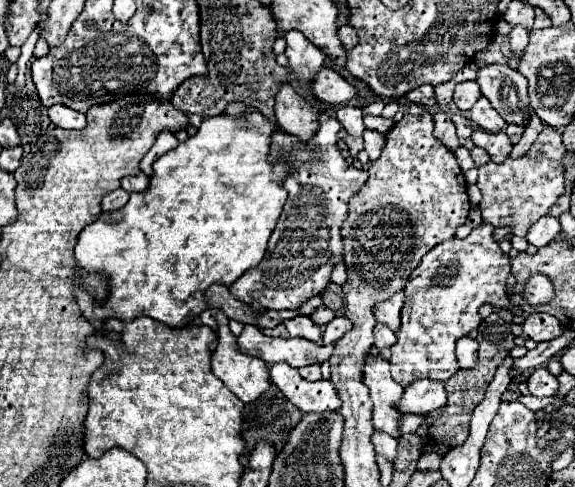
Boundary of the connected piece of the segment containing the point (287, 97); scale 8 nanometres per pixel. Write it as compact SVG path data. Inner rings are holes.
M288 83L278 91L274 111L282 131L288 131L290 135L298 137L302 143L308 143L320 127L316 113L318 109L306 103L302 95L296 95L296 91Z

